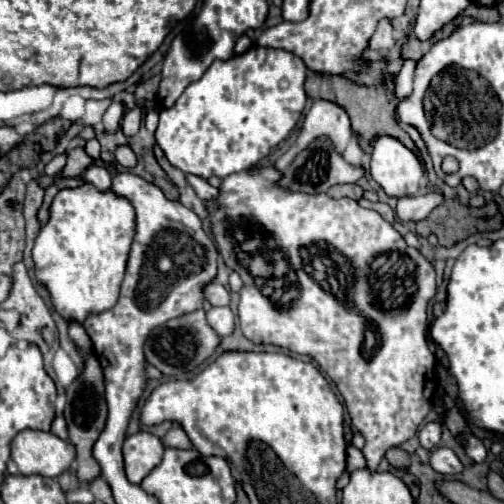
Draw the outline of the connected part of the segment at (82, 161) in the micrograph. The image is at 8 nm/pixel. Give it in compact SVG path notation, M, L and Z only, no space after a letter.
M73 148L69 150L69 158L67 158L67 166L63 168L63 176L77 176L83 174L85 168L93 162L91 156L87 156L87 152L83 148Z

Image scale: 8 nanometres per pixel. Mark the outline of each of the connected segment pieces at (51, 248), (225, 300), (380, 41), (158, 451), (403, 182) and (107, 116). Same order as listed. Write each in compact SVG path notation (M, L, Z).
M83 184L75 190L61 190L51 204L51 218L41 228L35 246L33 246L33 262L35 262L35 278L41 286L47 288L55 312L67 322L83 324L83 320L91 314L101 314L115 306L119 300L119 288L125 274L127 254L131 250L131 240L135 232L135 210L133 206L115 196L111 190L99 192L91 184Z
M219 282L207 284L203 288L203 294L211 302L211 306L227 306L229 304L229 292Z
M381 20L377 24L375 34L369 40L369 48L379 50L379 48L393 48L395 46L395 38L393 38L393 28L389 20Z
M137 432L125 438L123 456L127 480L133 484L141 484L143 478L161 462L163 442L149 432Z
M379 136L371 152L371 176L389 196L415 194L423 178L421 160L393 136Z
M115 96L115 98L113 98L113 102L111 102L111 106L109 106L109 108L105 110L105 114L103 114L101 128L103 128L103 132L105 132L105 134L115 134L115 132L119 130L119 124L121 124L123 112L125 112L125 108L123 108L123 104L121 104L119 96Z

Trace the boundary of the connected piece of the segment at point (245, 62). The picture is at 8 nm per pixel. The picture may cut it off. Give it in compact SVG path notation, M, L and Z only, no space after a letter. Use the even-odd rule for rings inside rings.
M253 46L245 54L235 56L227 62L215 60L199 82L193 82L185 88L173 108L159 112L159 126L155 132L157 144L161 146L169 162L185 174L191 172L201 178L211 178L215 174L219 178L225 178L233 172L247 170L253 164L259 164L261 158L269 156L271 148L285 140L295 128L307 102L303 90L305 76L307 68L299 56L275 48Z

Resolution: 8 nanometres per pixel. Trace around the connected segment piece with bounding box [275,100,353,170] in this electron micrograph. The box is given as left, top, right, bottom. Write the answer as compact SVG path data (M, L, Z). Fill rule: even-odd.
M315 100L303 120L297 142L275 162L275 168L285 170L291 164L291 160L295 160L295 156L319 136L331 138L337 152L343 152L347 148L347 142L351 140L353 130L345 108L329 100Z

